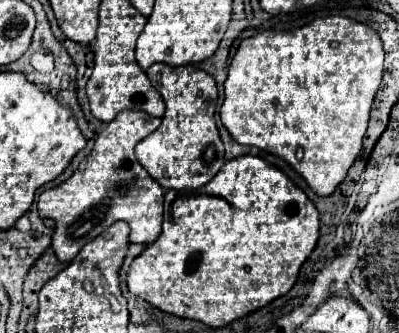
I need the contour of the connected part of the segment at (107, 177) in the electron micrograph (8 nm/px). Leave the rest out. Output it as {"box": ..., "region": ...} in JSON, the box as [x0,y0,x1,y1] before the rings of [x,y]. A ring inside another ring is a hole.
{"box":[37,110,163,262],"region":[[[123,110],[99,132],[93,152],[81,162],[79,170],[61,186],[45,190],[37,200],[39,218],[53,220],[53,250],[61,262],[71,262],[79,250],[99,236],[113,222],[125,220],[131,226],[131,242],[153,244],[161,232],[163,188],[137,162],[133,148],[155,132],[161,118],[141,110]]]}

